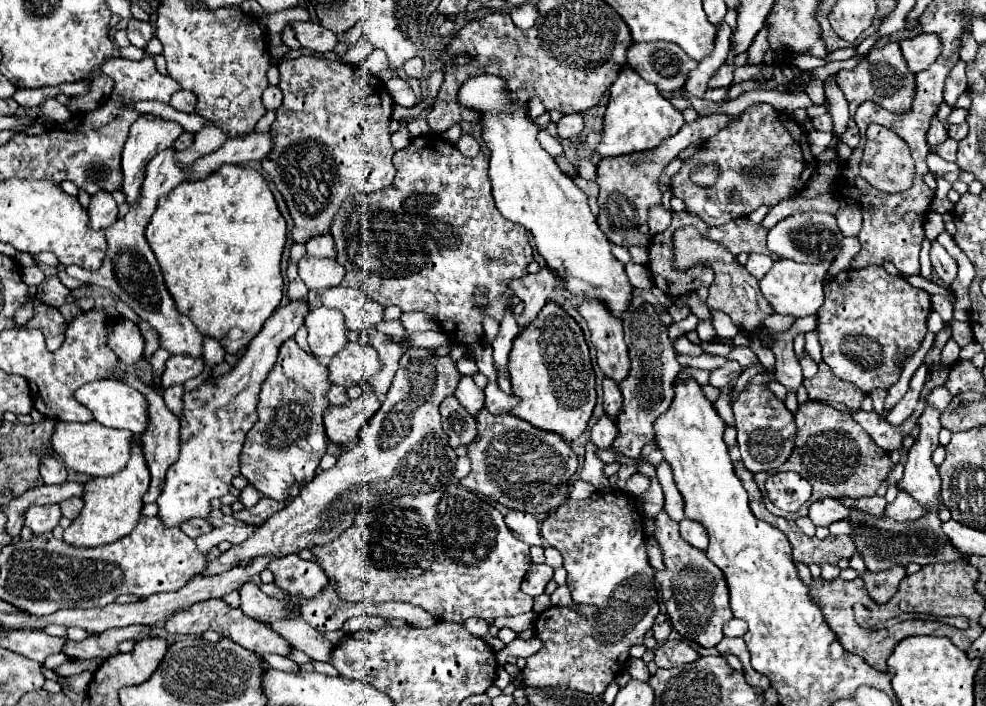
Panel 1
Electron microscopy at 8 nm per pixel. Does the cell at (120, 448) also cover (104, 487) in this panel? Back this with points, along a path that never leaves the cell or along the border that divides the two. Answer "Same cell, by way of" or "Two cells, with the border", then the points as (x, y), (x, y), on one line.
Two cells, with the border (93, 478), (115, 476), (116, 473), (119, 473), (126, 467), (131, 457), (131, 440), (133, 436)

